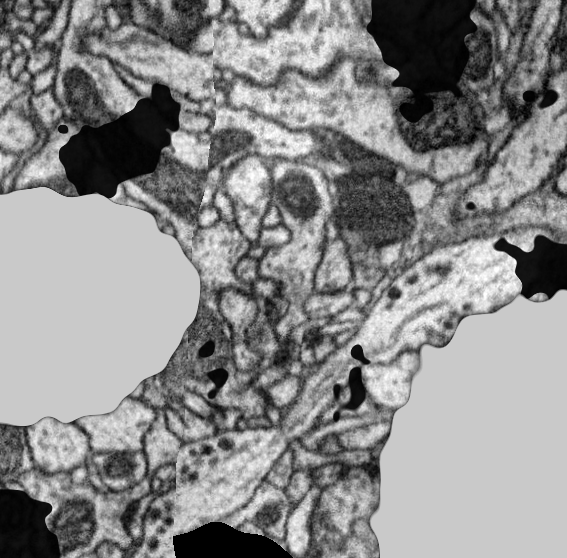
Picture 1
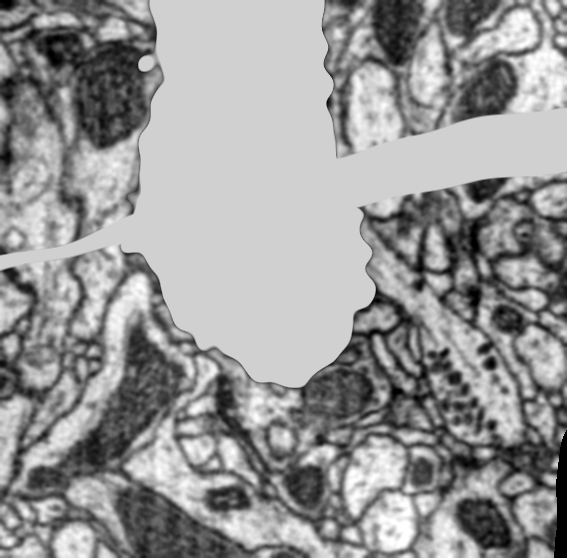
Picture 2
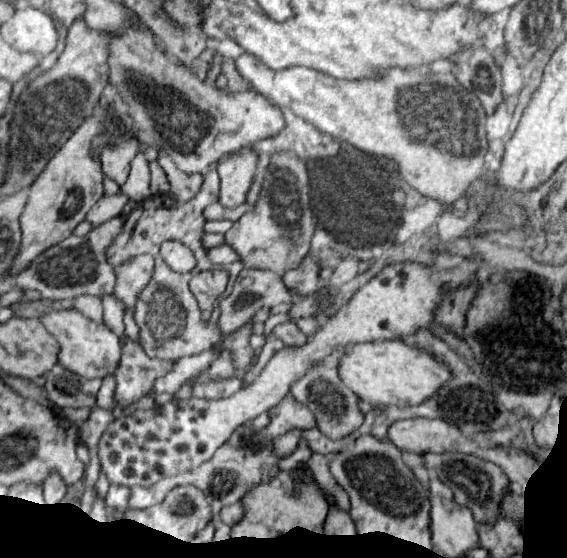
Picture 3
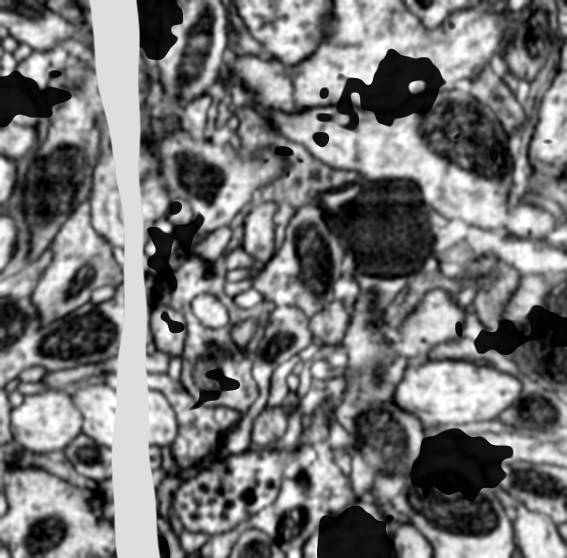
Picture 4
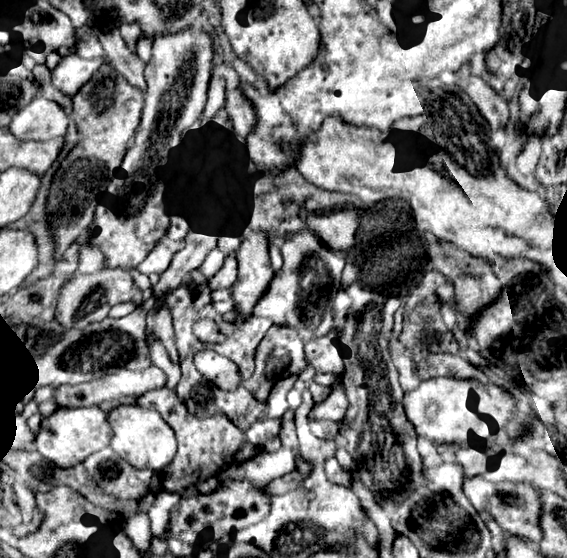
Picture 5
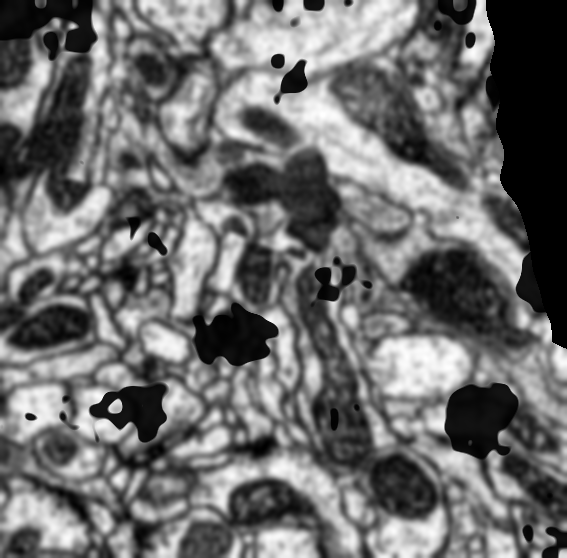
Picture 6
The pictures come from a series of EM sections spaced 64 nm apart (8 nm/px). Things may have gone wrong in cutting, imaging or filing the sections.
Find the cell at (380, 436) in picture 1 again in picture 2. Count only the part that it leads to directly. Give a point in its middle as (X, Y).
(436, 254)

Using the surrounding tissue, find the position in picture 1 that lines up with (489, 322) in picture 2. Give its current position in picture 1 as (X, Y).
(270, 496)

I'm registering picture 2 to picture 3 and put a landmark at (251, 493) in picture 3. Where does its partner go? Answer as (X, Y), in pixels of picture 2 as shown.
(511, 285)

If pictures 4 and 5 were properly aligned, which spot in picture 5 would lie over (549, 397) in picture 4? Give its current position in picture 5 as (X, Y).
(531, 415)

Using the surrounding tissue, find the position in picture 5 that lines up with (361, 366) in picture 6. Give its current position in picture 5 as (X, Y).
(410, 406)

